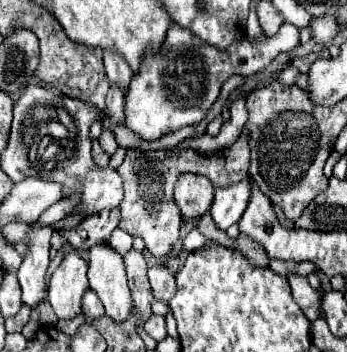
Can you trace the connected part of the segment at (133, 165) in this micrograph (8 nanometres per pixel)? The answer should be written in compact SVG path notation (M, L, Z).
M239 136L239 140L231 148L213 154L199 154L193 150L185 150L181 154L167 154L167 150L143 152L137 148L129 148L123 164L117 168L125 188L125 196L119 206L121 208L119 228L131 236L141 236L145 248L153 256L157 258L165 256L177 242L182 222L181 214L173 199L173 186L177 178L183 172L195 172L207 176L213 182L213 186L229 186L243 180L249 168L249 144L245 138L247 136Z

